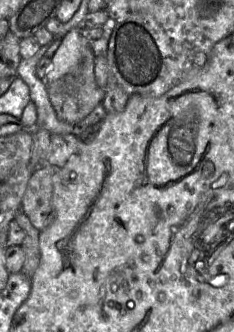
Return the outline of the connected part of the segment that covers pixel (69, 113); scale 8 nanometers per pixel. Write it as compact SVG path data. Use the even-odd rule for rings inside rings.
M89 48L76 70L46 85L59 120L77 123L102 103L106 92L97 85L94 68L95 55Z

